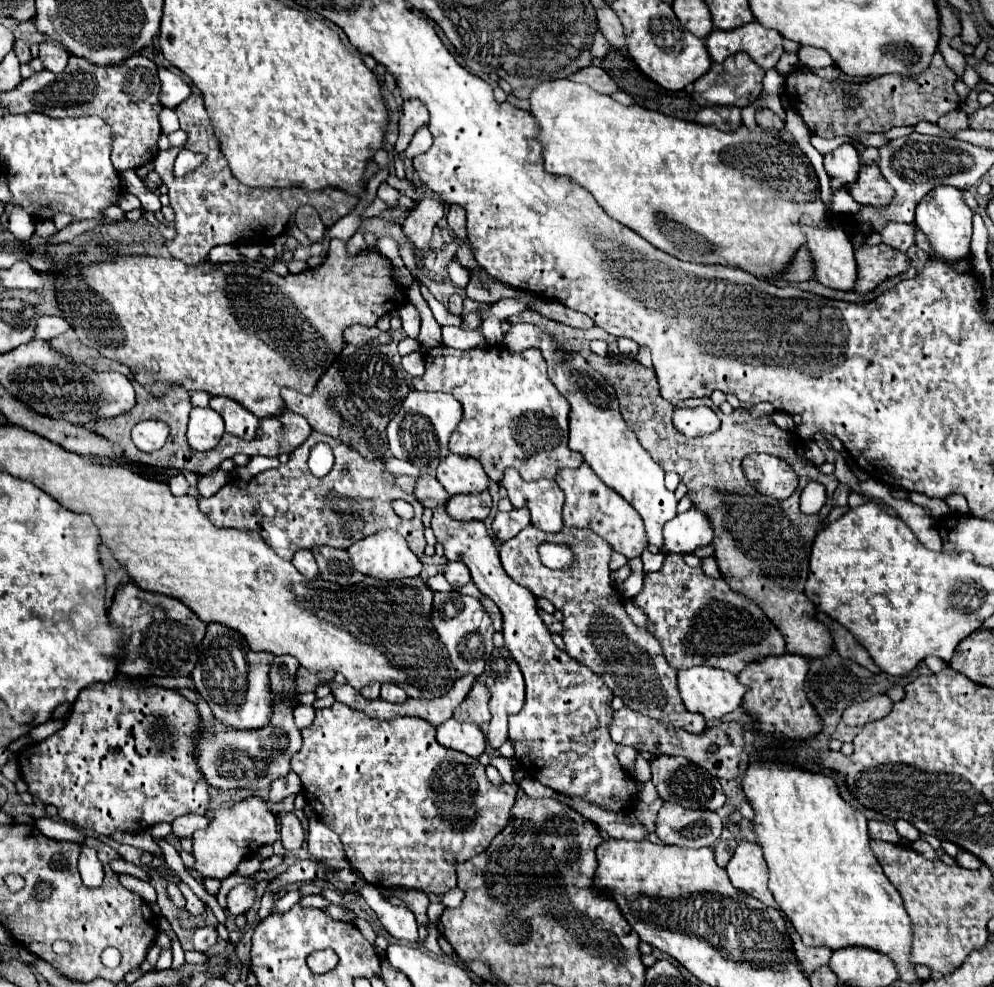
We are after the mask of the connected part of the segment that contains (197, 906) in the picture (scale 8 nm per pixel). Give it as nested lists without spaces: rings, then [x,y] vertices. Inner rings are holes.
[[[178,882],[178,888],[182,890],[182,894],[184,894],[184,898],[186,898],[186,910],[188,910],[190,914],[194,914],[194,916],[204,914],[204,910],[206,910],[204,902],[202,902],[202,900],[200,900],[184,882]]]

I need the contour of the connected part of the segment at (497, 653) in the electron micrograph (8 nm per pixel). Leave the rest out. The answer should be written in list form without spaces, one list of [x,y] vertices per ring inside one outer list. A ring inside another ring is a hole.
[[[494,648],[490,654],[490,660],[486,662],[486,670],[478,680],[482,680],[490,690],[492,720],[488,722],[486,740],[488,740],[490,748],[500,748],[508,740],[508,714],[516,714],[524,706],[524,678],[522,678],[518,664],[510,656],[510,652],[506,648]]]

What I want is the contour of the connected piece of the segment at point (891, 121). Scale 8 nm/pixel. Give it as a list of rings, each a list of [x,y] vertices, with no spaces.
[[[940,52],[934,54],[930,68],[916,78],[884,74],[862,84],[842,80],[828,82],[810,70],[794,70],[786,76],[786,96],[794,112],[808,124],[810,132],[822,138],[858,136],[860,132],[886,132],[894,126],[914,126],[920,120],[936,122],[942,114],[960,106],[960,96],[954,90],[958,76],[946,66]]]

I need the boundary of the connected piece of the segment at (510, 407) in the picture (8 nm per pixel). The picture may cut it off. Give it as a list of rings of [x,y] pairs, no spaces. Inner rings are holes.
[[[448,346],[430,348],[426,352],[426,372],[422,378],[414,378],[416,390],[438,390],[452,394],[464,408],[464,418],[450,436],[450,452],[460,456],[472,456],[480,460],[486,474],[500,482],[506,468],[516,468],[524,480],[554,478],[562,468],[578,468],[584,458],[580,452],[568,448],[568,414],[570,404],[546,374],[546,360],[538,348],[528,348],[522,354],[510,354],[502,346],[486,346],[472,350],[454,350]]]

